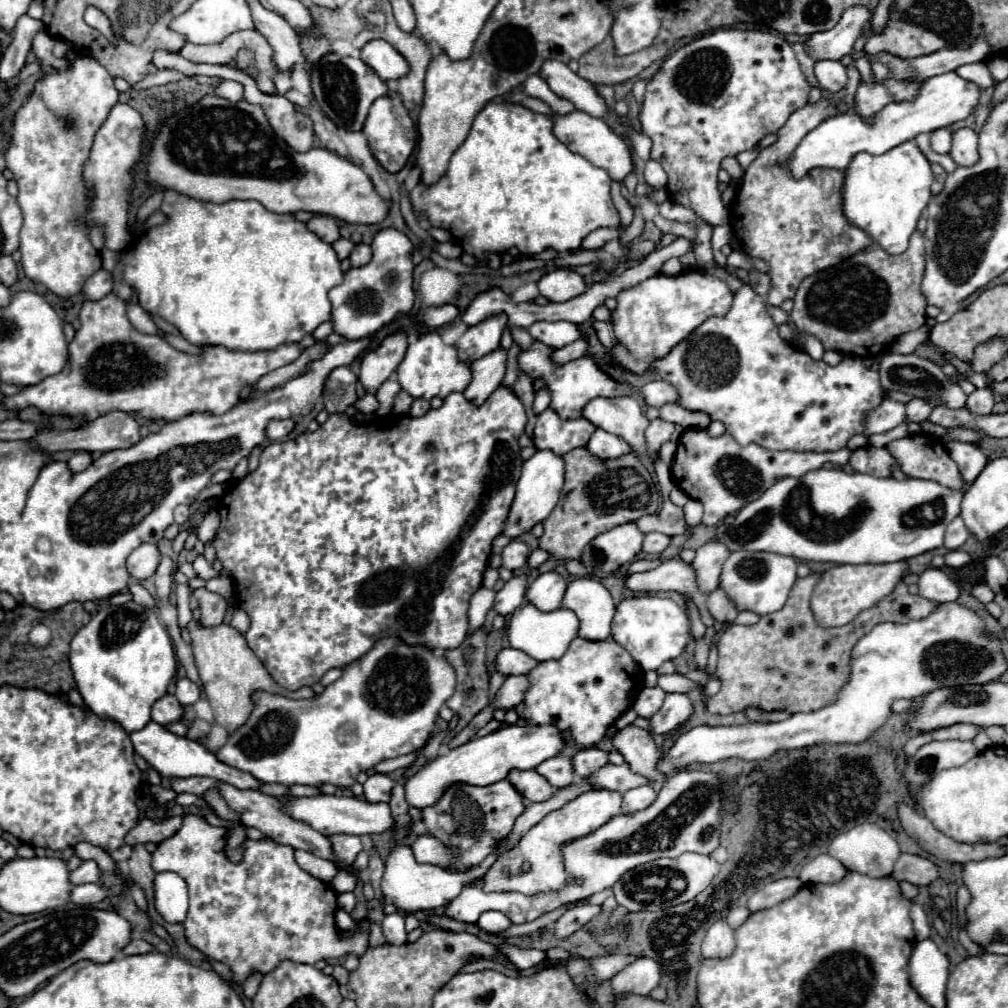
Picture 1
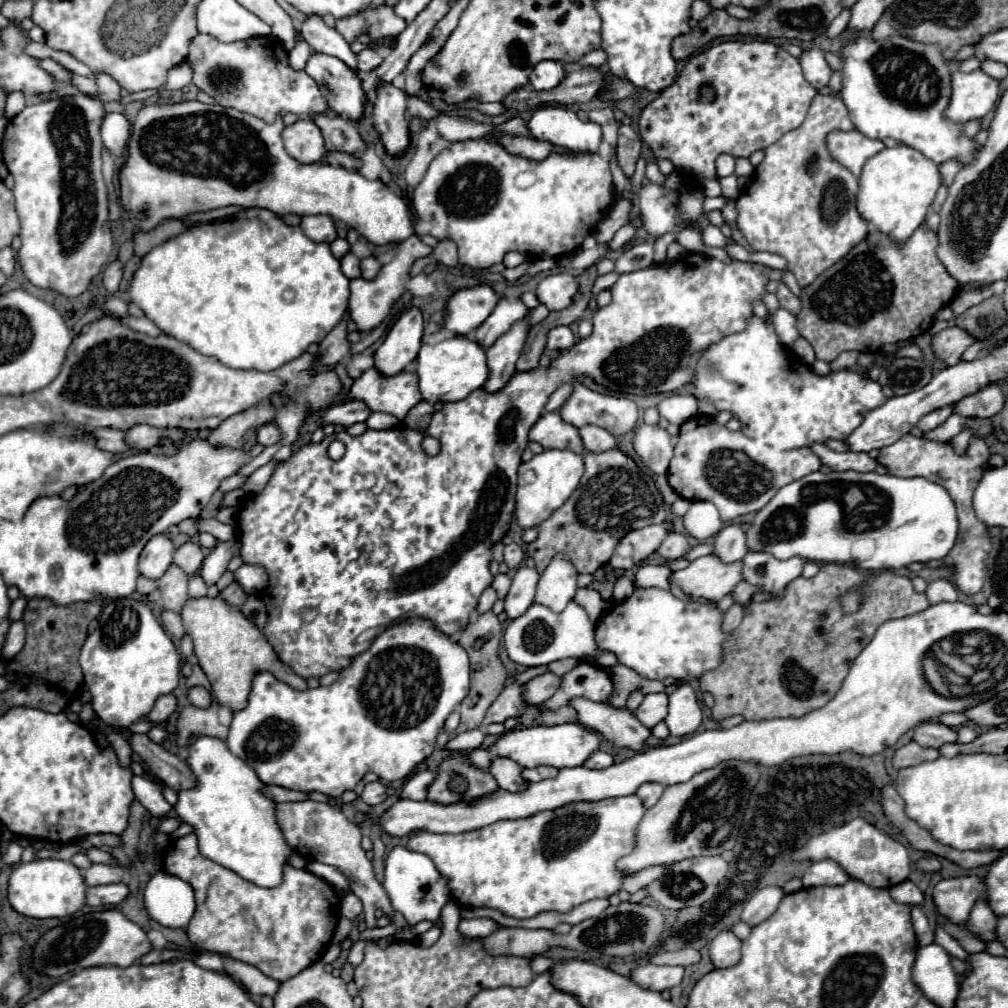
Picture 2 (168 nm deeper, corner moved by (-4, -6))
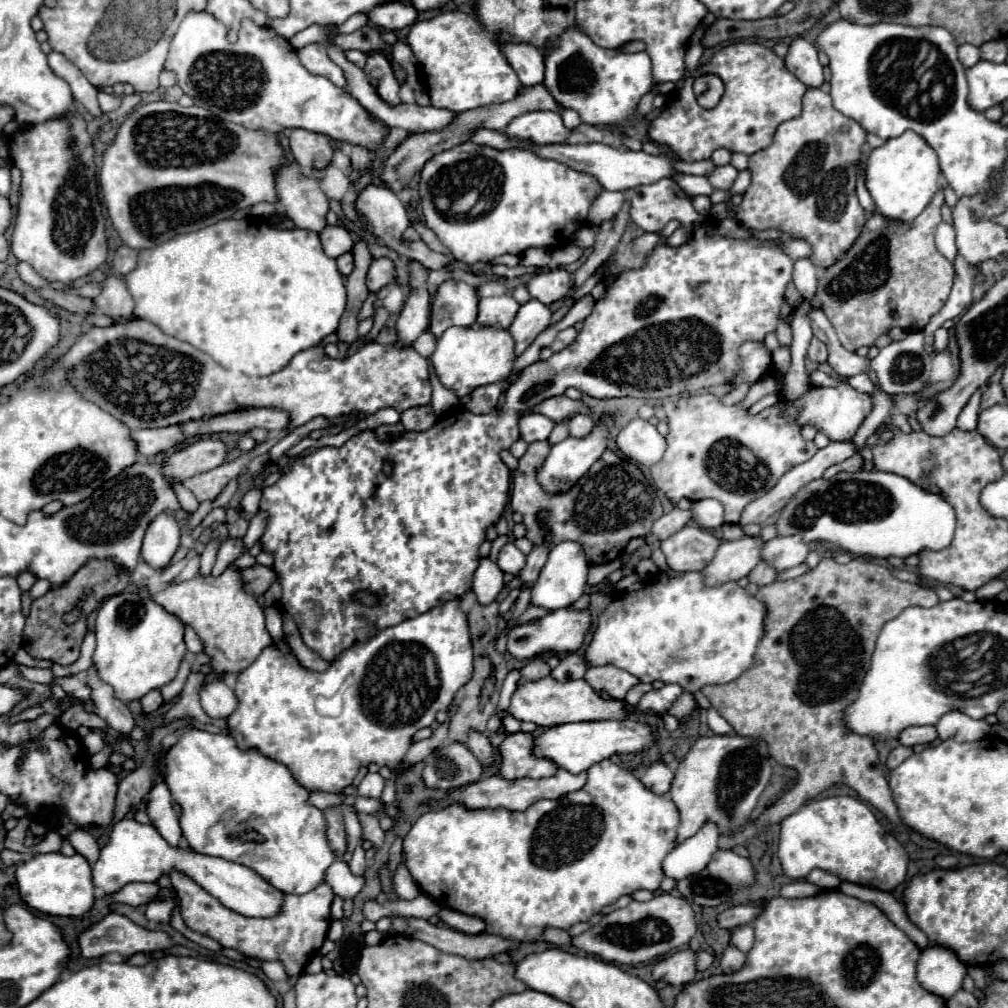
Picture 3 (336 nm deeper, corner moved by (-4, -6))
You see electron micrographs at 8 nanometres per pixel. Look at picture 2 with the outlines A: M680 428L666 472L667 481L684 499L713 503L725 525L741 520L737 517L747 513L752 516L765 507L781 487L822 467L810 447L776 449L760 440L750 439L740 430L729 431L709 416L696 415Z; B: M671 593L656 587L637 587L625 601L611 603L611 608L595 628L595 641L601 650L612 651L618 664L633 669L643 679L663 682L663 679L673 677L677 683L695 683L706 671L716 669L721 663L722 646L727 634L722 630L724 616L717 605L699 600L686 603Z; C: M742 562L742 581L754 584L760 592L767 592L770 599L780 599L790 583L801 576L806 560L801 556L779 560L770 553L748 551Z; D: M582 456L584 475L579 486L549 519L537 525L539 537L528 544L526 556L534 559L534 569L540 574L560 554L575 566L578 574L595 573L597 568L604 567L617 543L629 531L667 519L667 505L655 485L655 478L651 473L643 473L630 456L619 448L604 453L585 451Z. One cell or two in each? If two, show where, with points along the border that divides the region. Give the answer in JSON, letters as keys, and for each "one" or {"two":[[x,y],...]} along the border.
{"A":"one","B":"one","C":"one","D":"one"}

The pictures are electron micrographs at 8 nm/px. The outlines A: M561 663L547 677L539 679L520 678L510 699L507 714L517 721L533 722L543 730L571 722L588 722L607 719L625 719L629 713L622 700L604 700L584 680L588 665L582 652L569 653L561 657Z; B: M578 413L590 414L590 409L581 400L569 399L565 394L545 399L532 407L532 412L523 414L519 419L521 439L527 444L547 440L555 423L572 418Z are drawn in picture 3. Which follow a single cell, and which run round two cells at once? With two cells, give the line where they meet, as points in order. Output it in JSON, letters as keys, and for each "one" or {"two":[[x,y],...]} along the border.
{"A":{"two":[[550,675],[562,681],[583,679]]},"B":{"two":[[531,412],[544,414],[554,423]]}}

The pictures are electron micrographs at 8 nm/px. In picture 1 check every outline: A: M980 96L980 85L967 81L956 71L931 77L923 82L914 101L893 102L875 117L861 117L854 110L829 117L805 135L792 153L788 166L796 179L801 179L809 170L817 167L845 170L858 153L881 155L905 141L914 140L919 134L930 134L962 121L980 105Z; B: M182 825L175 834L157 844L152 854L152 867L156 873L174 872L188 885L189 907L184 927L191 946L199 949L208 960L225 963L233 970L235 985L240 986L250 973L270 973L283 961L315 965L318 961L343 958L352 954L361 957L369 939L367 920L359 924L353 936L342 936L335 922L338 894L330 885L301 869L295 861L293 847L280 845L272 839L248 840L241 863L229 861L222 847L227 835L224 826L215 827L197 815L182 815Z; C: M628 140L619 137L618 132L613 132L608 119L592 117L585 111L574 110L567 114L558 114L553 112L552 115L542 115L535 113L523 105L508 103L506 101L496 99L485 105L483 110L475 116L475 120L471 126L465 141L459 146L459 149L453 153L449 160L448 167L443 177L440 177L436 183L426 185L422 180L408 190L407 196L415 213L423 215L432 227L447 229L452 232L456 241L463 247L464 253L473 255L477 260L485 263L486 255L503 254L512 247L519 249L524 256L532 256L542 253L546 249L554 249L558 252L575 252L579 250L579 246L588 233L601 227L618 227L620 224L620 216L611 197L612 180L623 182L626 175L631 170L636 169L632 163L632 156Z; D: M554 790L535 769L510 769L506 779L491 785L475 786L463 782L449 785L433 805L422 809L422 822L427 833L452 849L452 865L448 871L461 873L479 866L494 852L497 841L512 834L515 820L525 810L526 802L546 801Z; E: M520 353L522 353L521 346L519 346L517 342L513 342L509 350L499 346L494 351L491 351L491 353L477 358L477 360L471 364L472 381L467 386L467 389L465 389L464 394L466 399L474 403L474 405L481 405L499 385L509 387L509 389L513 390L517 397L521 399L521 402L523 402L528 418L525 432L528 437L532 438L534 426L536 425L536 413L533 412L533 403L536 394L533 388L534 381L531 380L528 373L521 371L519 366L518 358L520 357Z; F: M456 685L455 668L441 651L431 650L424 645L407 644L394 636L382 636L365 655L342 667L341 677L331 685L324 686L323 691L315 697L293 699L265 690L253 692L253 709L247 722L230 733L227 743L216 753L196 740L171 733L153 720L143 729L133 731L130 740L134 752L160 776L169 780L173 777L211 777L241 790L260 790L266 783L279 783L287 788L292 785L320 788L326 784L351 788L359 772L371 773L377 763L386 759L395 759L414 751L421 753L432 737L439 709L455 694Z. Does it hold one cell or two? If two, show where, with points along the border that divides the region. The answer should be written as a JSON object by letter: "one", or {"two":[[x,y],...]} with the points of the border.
{"A":"one","B":"one","C":{"two":[[550,116],[553,134],[568,148],[600,166],[612,179]]},"D":{"two":[[506,777],[506,780],[525,802]]},"E":{"two":[[508,350],[505,367],[502,384]]},"F":{"two":[[216,753],[215,755],[221,761],[250,772],[263,783]]}}

